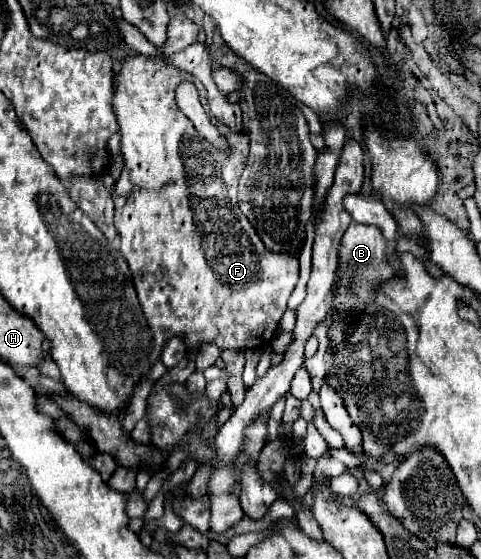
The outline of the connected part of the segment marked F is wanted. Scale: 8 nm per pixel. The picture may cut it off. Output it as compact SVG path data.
M135 53L125 57L119 75L115 75L113 111L119 121L121 155L125 159L125 167L113 191L121 255L127 259L133 273L137 297L149 327L161 329L165 343L171 337L179 337L187 345L187 351L197 351L205 343L213 343L221 351L269 349L279 319L287 309L287 299L299 281L299 259L297 253L267 251L249 219L239 211L237 185L245 167L249 139L243 137L243 133L231 133L225 125L215 123L219 133L227 139L231 153L213 149L175 103L175 89L183 81L197 87L203 109L211 117L205 87L187 71Z

